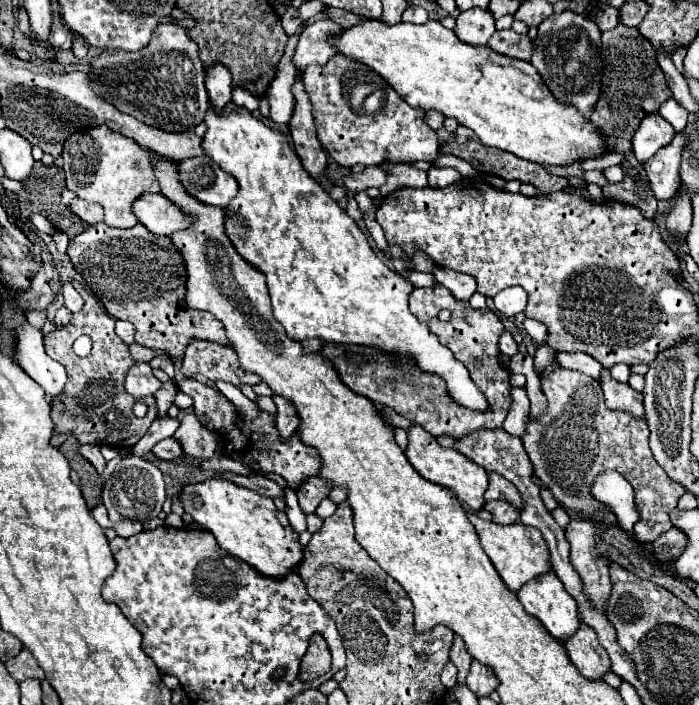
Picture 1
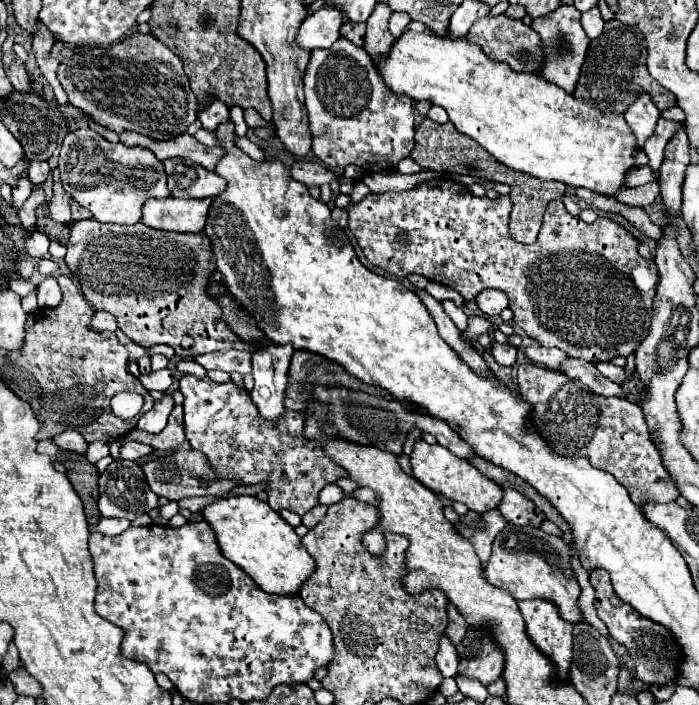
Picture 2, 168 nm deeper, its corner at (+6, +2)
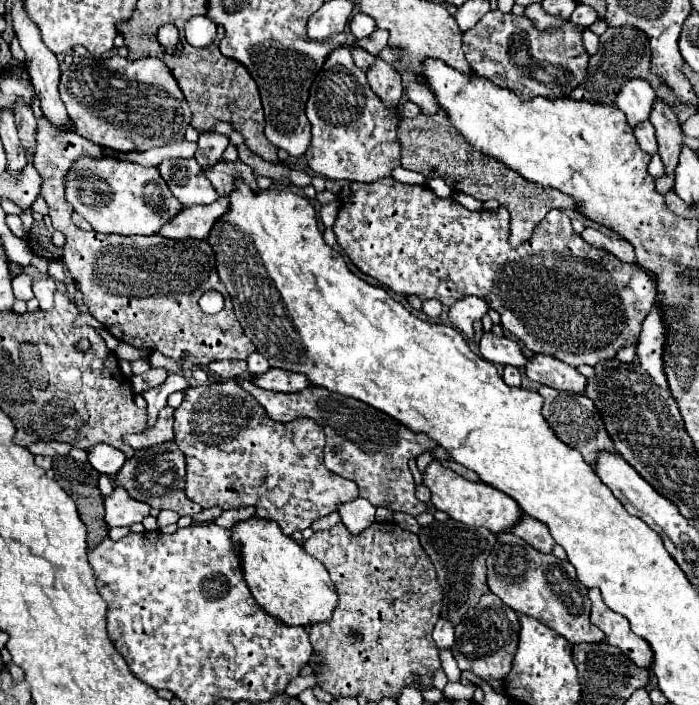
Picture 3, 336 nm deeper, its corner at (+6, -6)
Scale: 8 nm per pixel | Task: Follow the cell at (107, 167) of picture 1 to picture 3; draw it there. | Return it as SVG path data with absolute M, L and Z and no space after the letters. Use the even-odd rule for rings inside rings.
M114 157L78 159L66 179L66 199L74 211L94 227L94 231L116 235L156 235L162 225L182 211L182 205L170 195L170 189L156 167L140 167Z

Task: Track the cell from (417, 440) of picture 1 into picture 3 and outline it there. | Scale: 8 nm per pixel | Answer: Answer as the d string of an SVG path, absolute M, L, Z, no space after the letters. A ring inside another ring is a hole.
M432 461L426 467L426 471L424 471L424 485L432 491L434 507L444 511L450 519L460 521L464 525L486 527L488 531L498 535L498 533L504 533L504 531L512 529L522 519L520 507L506 493L502 493L502 491L498 491L498 489L494 489L494 487L490 487L486 483L466 481L458 473L450 471L450 469L444 469L438 461Z

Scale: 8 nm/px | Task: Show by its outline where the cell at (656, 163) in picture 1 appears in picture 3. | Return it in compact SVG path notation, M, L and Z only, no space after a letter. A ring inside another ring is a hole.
M642 121L634 127L634 137L638 139L642 151L654 155L656 149L658 149L658 143L656 143L656 137L654 137L654 127L650 121Z

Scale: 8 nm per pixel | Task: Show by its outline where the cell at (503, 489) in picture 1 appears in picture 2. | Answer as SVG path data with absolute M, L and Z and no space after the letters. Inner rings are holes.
M502 487L502 501L498 505L498 511L516 525L532 525L532 527L540 527L544 513L520 491L510 489L510 487Z

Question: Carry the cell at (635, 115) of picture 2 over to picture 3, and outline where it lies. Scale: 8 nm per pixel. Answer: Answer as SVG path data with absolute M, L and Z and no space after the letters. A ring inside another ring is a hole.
M630 79L618 91L614 103L626 113L630 127L634 127L650 117L654 99L656 99L656 95L654 95L650 83L646 83L644 79Z

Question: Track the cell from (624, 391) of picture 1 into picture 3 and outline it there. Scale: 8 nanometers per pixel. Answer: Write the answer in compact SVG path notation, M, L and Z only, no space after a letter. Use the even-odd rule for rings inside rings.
M532 355L526 363L526 377L530 381L550 385L560 391L582 393L586 387L586 377L580 375L574 367L550 357L550 355Z

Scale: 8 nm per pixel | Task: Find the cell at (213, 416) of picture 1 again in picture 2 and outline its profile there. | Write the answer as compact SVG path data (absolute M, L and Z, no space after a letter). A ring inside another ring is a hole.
M184 375L180 379L180 391L184 395L184 431L188 443L202 451L210 463L214 465L214 471L224 479L238 479L244 485L270 481L268 487L268 505L274 511L290 509L298 515L304 515L314 505L318 505L318 493L324 485L334 483L338 477L346 477L342 467L330 461L322 447L318 443L306 439L302 435L304 427L304 413L302 411L286 411L276 421L266 421L254 401L250 399L250 393L238 389L234 383L214 383L210 379L196 379L192 375Z

